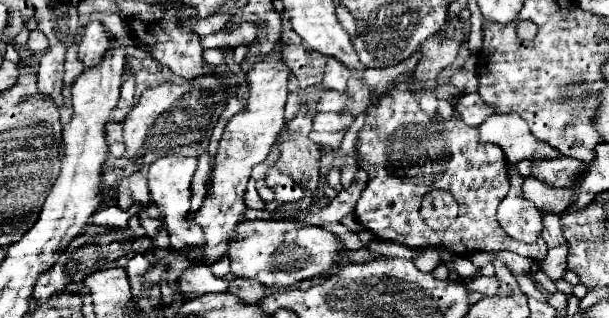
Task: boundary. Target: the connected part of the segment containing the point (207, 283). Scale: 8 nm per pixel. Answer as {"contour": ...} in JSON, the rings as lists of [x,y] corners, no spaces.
{"contour":[[[195,263],[191,271],[183,271],[183,275],[179,275],[179,291],[183,291],[187,299],[195,299],[205,293],[225,293],[227,279],[215,277],[209,267],[203,267],[203,263]]]}

